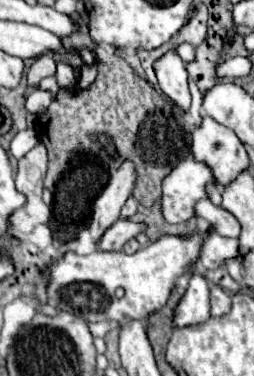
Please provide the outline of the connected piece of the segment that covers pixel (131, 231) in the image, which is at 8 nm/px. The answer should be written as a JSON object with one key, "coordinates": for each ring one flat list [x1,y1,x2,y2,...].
{"coordinates":[[118,219,102,237,102,241,98,243,100,251,120,251,126,241,134,239,138,233,146,231,146,223,138,223,138,221,130,221,130,219]]}

